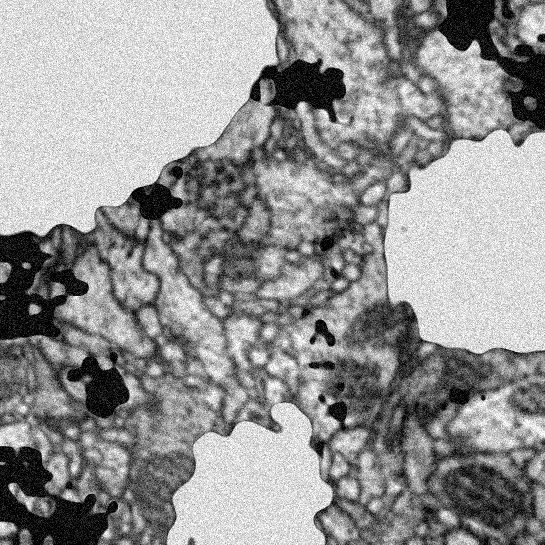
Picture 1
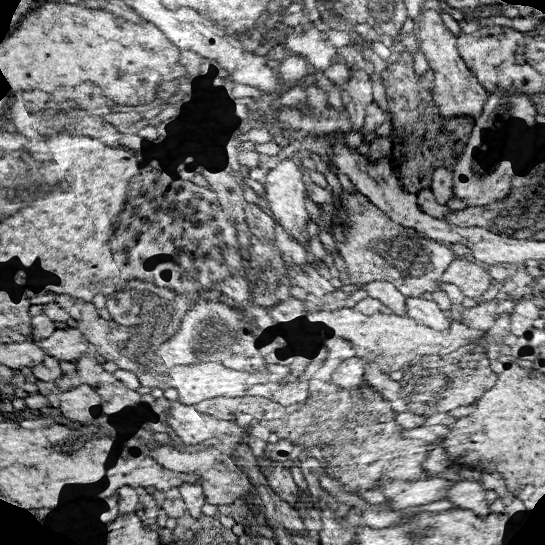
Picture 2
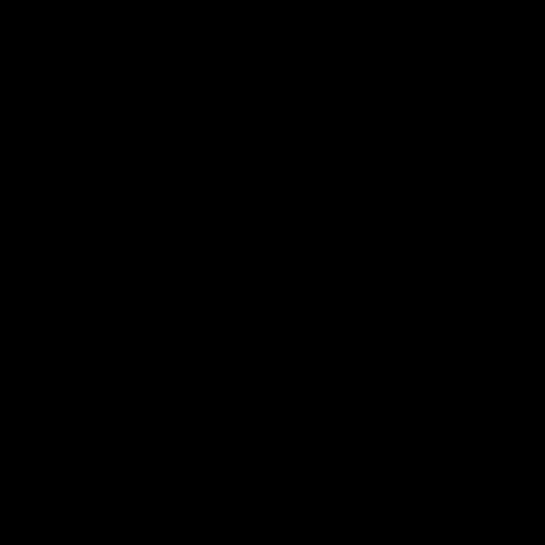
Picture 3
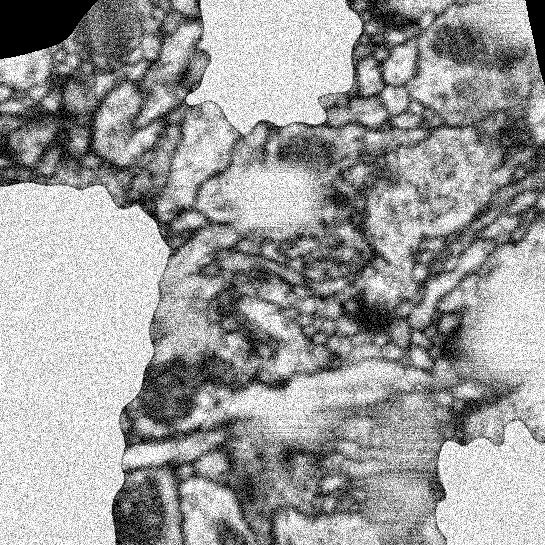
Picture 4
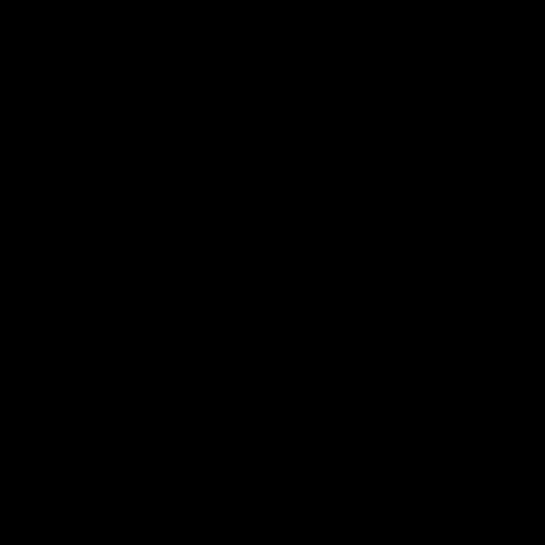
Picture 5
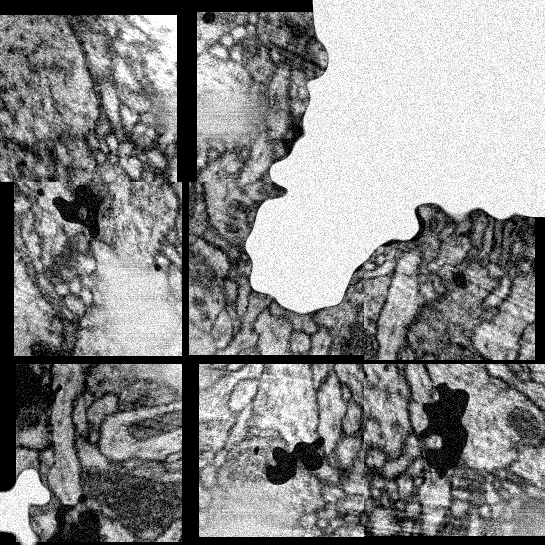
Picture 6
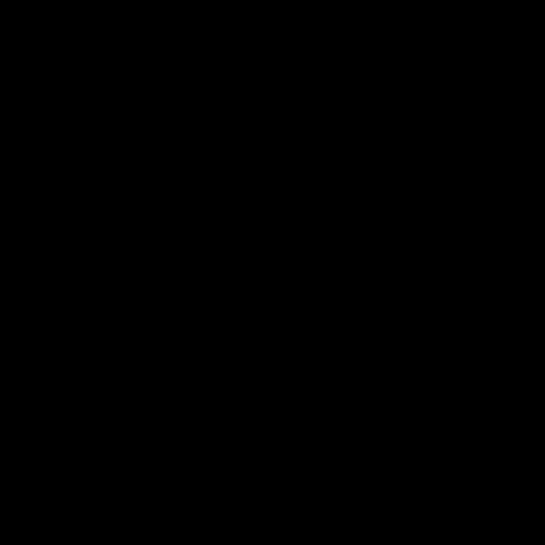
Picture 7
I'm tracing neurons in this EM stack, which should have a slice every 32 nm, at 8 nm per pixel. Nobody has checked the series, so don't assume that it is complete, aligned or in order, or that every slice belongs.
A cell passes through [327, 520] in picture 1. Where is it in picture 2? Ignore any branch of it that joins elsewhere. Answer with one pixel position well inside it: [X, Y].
[483, 316]

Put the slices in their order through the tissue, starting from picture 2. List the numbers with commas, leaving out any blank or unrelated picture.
2, 6, 4, 1

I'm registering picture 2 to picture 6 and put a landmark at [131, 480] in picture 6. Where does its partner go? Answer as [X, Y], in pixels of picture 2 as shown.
[532, 191]

